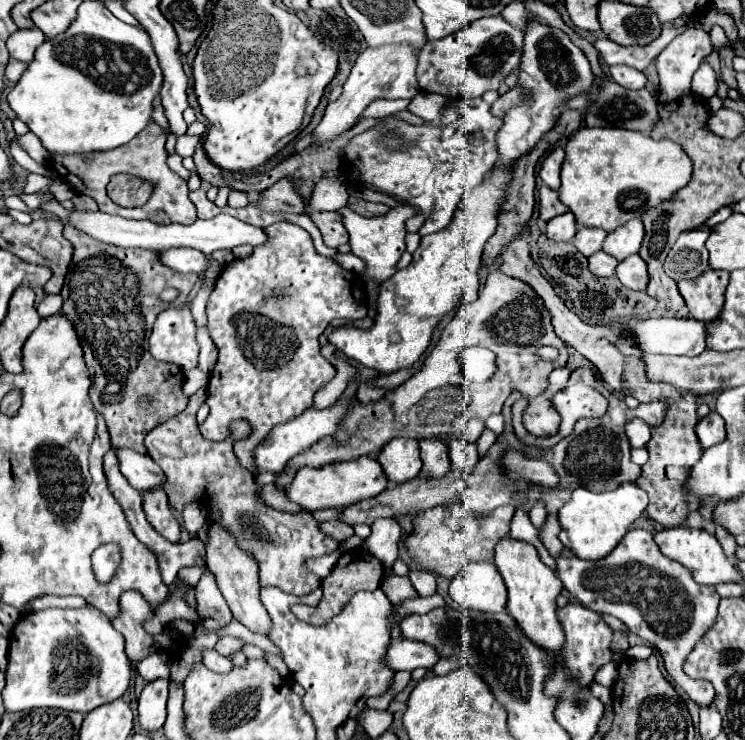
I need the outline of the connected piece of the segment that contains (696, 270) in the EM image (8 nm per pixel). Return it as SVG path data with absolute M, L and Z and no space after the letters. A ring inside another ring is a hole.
M702 225L694 231L684 231L674 247L670 249L664 271L674 281L682 279L696 279L700 277L710 265L708 265L708 251L704 247L704 241L708 239L710 229Z

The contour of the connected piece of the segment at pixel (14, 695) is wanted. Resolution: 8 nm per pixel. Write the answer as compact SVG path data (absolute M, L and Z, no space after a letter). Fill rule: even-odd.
M86 605L80 609L44 609L24 613L12 629L8 647L6 687L2 691L4 707L8 713L30 711L36 707L58 707L64 711L90 713L92 709L122 697L130 683L130 665L124 651L124 637L112 627L110 619L96 607Z

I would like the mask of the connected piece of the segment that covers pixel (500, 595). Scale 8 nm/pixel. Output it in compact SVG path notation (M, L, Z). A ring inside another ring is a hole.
M490 561L468 563L450 583L450 595L460 607L484 613L504 613L508 601L506 585Z

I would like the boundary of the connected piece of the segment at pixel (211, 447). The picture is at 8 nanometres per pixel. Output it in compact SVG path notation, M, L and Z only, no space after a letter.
M206 389L196 391L190 397L188 407L184 409L184 413L180 413L178 417L172 417L172 421L168 421L166 425L160 425L156 429L152 429L146 439L146 451L148 455L160 465L160 469L166 475L166 481L162 485L162 489L166 491L168 499L170 499L170 507L176 509L178 513L184 511L186 505L190 503L198 503L202 499L208 499L210 505L216 507L218 519L216 523L226 529L238 543L238 547L246 553L252 553L252 557L256 559L258 567L260 567L260 585L262 587L278 587L284 593L292 595L304 595L314 591L320 585L320 577L314 575L306 561L310 557L320 557L320 555L328 555L332 551L338 549L338 541L334 537L328 537L318 525L318 521L314 519L312 513L308 511L300 511L300 513L284 513L278 511L270 505L266 505L260 497L258 491L252 491L252 483L238 483L238 465L236 465L236 457L232 453L232 439L228 441L208 441L202 437L202 433L198 431L198 423L196 423L196 411L198 407L206 401Z

